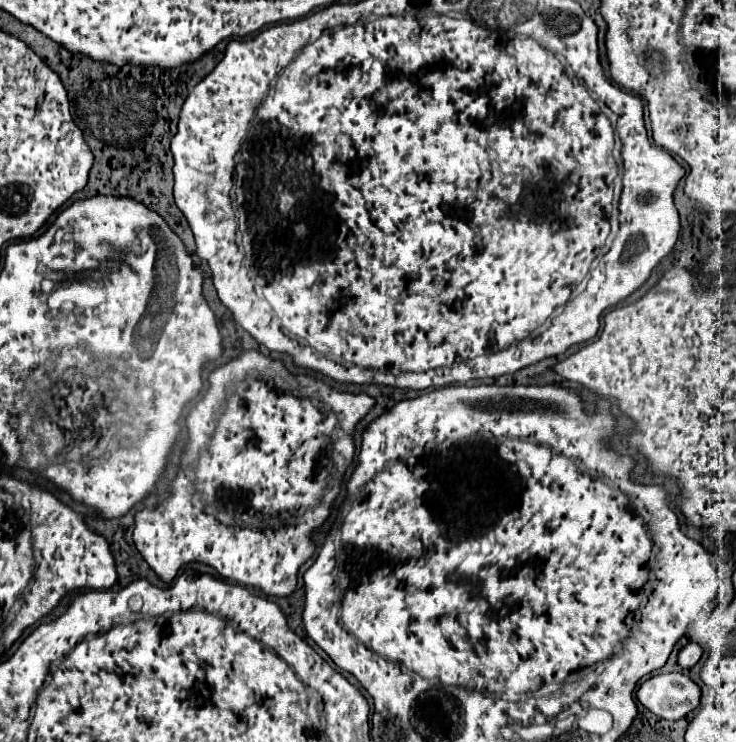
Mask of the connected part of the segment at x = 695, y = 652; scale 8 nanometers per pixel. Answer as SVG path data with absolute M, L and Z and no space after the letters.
M687 643L685 647L681 647L679 649L679 665L683 667L683 669L689 669L689 667L693 667L699 659L701 659L701 647L697 645L697 643Z

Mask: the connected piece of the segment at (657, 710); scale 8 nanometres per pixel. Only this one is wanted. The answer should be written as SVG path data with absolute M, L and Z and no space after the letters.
M661 673L647 679L639 691L637 699L651 713L661 719L677 721L687 717L699 707L701 689L685 673Z

